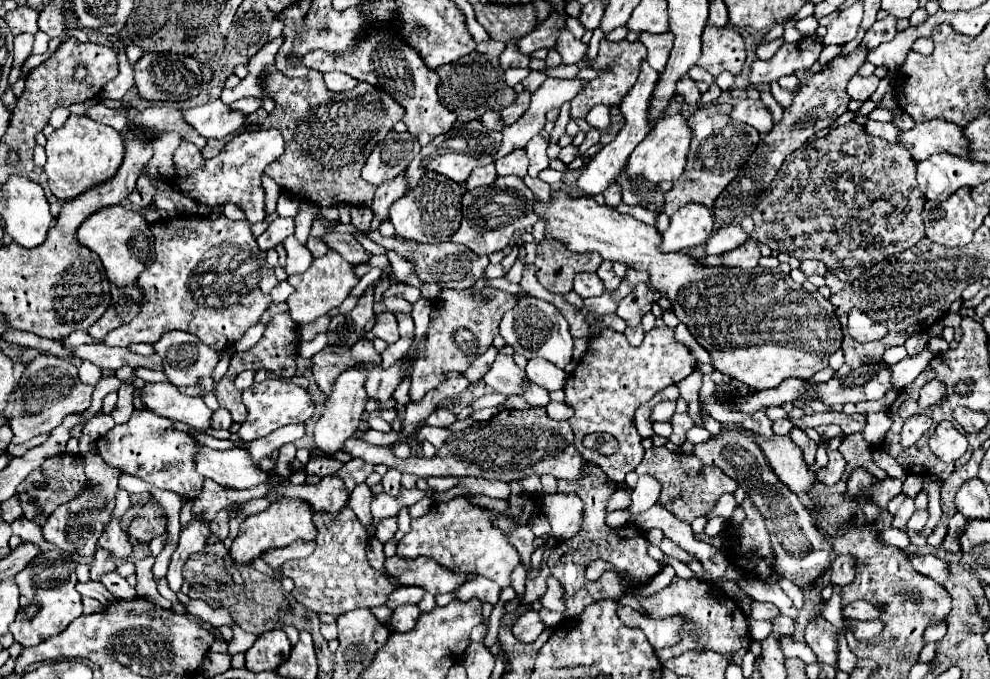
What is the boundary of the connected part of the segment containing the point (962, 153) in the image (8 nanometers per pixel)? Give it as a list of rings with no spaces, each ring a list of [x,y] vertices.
[[[927,121],[919,123],[913,129],[901,133],[899,137],[903,143],[911,143],[911,159],[923,161],[933,153],[951,153],[961,159],[969,157],[969,151],[965,149],[965,137],[963,129],[945,123],[945,121]]]

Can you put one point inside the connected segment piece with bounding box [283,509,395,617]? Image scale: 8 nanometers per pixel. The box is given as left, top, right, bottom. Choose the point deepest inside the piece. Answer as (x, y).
(337, 578)

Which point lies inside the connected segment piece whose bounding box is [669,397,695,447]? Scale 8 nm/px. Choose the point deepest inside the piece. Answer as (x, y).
(681, 422)

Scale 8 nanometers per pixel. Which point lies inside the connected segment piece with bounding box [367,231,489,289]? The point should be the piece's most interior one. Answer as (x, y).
(450, 265)

